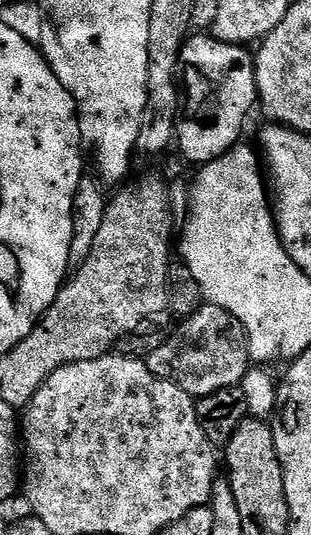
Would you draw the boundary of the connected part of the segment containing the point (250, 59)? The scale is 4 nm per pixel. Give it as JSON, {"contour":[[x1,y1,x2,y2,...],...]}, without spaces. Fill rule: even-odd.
{"contour":[[191,35,183,44,179,64,182,105,175,141,185,160,202,167,240,144,243,124,259,96,255,58,250,48,218,41,213,35]]}

